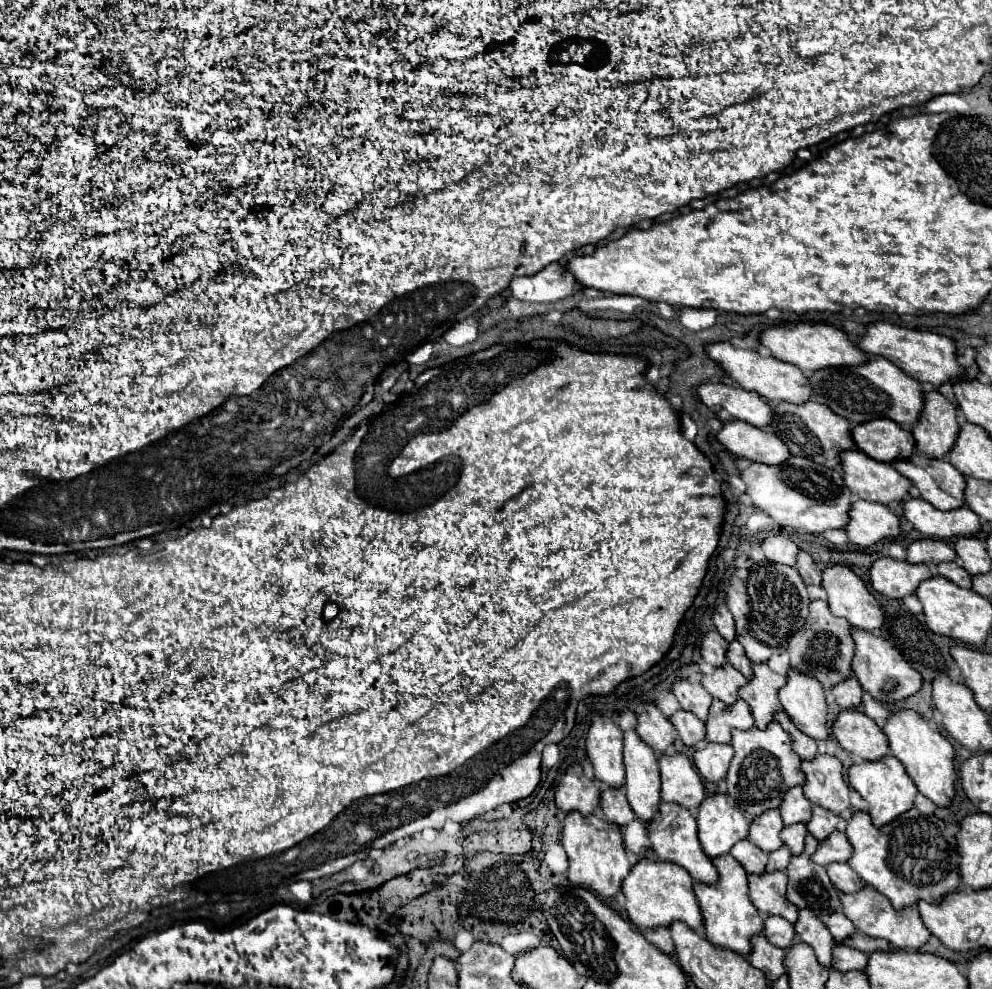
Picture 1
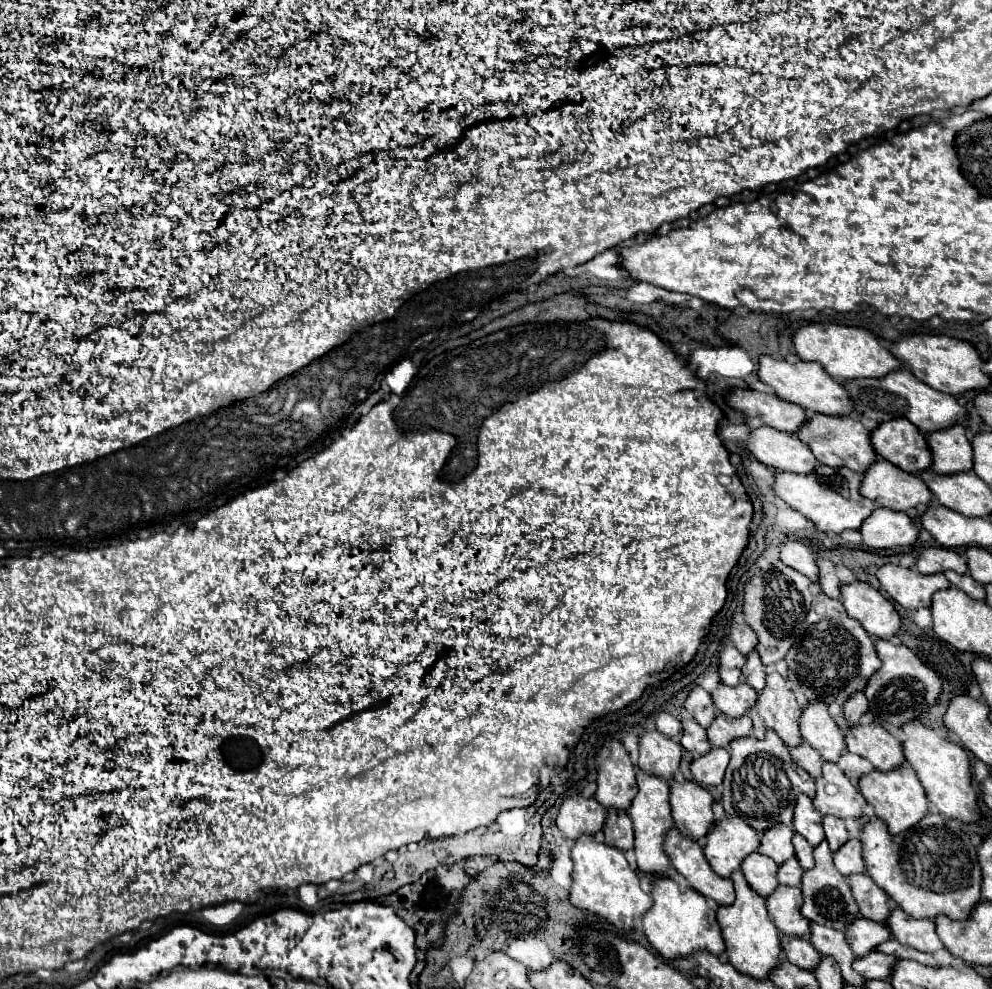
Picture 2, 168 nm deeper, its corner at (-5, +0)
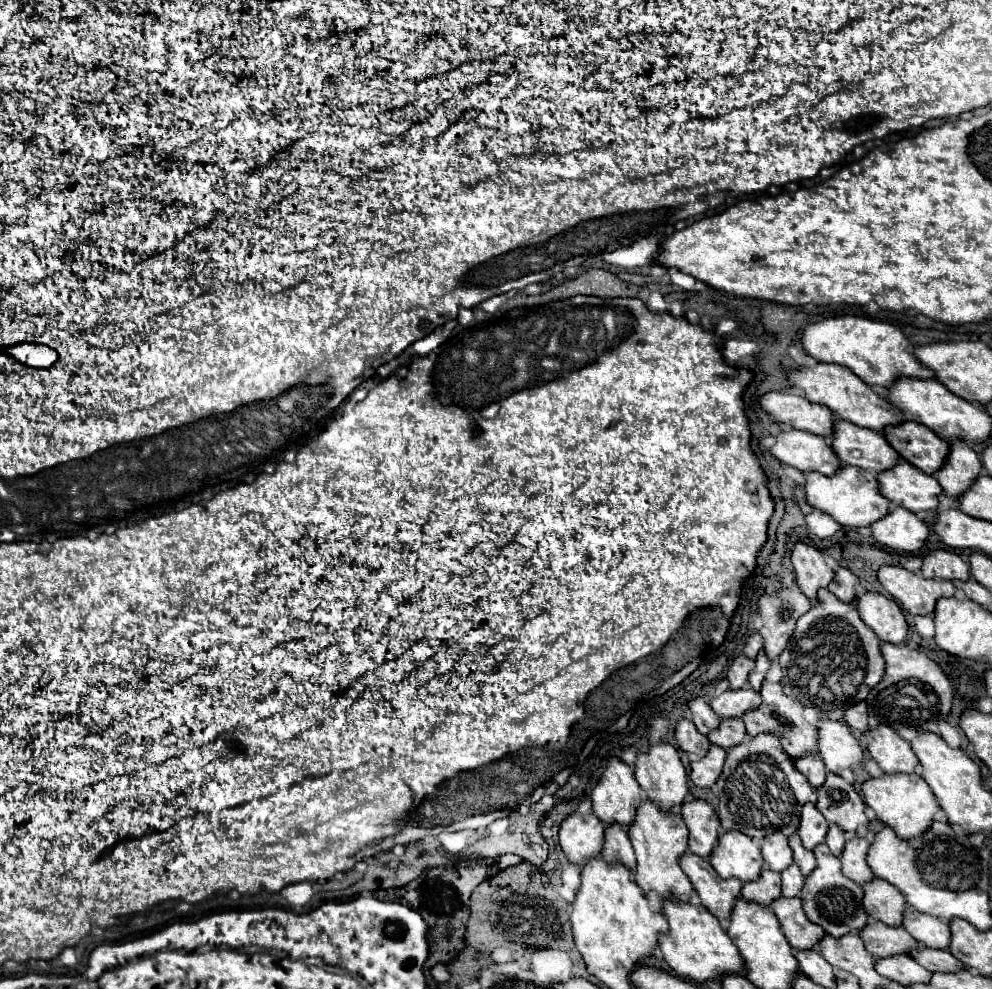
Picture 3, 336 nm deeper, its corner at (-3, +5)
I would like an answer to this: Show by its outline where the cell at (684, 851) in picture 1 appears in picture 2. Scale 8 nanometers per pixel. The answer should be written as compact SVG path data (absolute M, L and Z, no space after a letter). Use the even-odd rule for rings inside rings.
M671 827L665 837L665 855L671 859L671 865L697 889L701 895L713 899L719 905L731 905L735 901L733 883L725 877L719 877L703 855L699 841L683 835L679 829Z

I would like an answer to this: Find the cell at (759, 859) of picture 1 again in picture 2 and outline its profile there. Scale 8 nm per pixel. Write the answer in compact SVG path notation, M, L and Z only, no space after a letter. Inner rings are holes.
M757 851L749 853L741 863L741 871L747 883L763 897L771 895L771 891L775 891L775 887L779 885L775 877L775 869L777 869L777 863Z

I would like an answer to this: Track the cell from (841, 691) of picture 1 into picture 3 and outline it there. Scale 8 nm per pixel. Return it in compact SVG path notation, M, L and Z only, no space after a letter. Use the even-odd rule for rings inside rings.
M863 702L863 704L851 706L851 708L845 712L845 722L849 724L849 728L851 728L857 736L865 734L865 732L869 730L869 726L867 726L867 704Z

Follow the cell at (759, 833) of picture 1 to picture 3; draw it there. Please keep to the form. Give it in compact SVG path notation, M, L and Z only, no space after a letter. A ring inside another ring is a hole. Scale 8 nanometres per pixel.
M781 832L769 834L769 838L763 840L763 858L773 872L783 872L789 864L793 864L793 852L787 844L787 838Z

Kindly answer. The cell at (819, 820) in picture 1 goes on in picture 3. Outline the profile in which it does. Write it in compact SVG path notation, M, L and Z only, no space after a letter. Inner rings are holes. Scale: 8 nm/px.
M829 826L829 832L827 832L827 846L831 848L831 852L835 854L835 856L841 856L841 852L843 852L843 846L845 846L845 840L847 840L847 836L841 832L841 828L837 828L837 826Z

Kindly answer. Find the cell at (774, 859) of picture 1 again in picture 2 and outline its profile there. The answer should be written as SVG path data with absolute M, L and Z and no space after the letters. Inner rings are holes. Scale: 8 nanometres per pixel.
M797 857L787 859L777 869L777 881L783 883L783 885L799 885L801 883L801 875L803 875L803 869L801 869Z

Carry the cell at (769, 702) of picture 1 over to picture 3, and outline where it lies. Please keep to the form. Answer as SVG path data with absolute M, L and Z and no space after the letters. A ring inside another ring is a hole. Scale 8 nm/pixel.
M765 682L763 688L761 688L761 698L763 698L763 704L761 708L749 712L743 716L743 722L745 722L745 728L747 728L747 734L749 736L757 736L761 732L769 732L769 734L775 734L785 752L789 754L791 760L797 760L801 756L807 756L807 754L817 754L817 726L809 724L805 718L803 718L803 706L799 702L795 702L789 694L783 692L783 686L777 682Z

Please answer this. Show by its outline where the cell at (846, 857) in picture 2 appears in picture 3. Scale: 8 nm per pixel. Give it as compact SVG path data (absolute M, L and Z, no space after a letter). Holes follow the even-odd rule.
M855 836L855 838L847 840L847 844L843 848L843 854L841 854L843 874L849 876L857 884L867 884L875 878L869 864L867 864L867 860L865 860L867 850L869 850L869 842Z

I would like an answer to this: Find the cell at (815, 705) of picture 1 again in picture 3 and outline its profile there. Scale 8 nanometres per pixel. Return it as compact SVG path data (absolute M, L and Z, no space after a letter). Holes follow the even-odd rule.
M821 720L819 726L819 754L829 772L841 774L863 760L859 740L843 722Z

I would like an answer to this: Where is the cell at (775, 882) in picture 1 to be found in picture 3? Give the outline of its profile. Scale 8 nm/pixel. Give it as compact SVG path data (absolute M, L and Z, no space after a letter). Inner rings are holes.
M781 896L781 900L775 900L769 908L779 918L783 934L795 950L813 950L825 938L825 930L805 916L799 898L785 900Z

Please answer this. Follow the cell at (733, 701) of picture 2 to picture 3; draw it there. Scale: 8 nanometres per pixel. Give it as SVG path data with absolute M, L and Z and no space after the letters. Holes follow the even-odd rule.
M751 688L727 690L711 700L711 708L719 718L741 718L745 712L757 710L761 706L761 696Z

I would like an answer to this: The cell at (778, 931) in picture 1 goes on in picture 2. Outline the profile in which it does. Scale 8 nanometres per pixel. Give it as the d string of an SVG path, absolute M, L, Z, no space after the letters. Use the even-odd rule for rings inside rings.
M781 935L781 949L787 955L787 959L801 969L813 971L821 959L821 953L817 949L813 949L809 939L803 939L803 937Z

